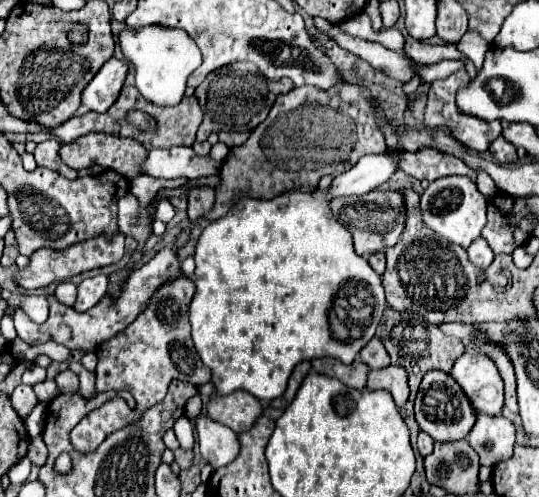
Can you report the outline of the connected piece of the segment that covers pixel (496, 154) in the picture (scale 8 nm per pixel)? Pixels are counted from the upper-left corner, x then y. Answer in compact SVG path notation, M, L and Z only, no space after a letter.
M499 136L491 146L489 146L489 152L493 154L493 158L501 164L515 164L517 162L517 152L515 152L515 146L509 144L503 136Z

